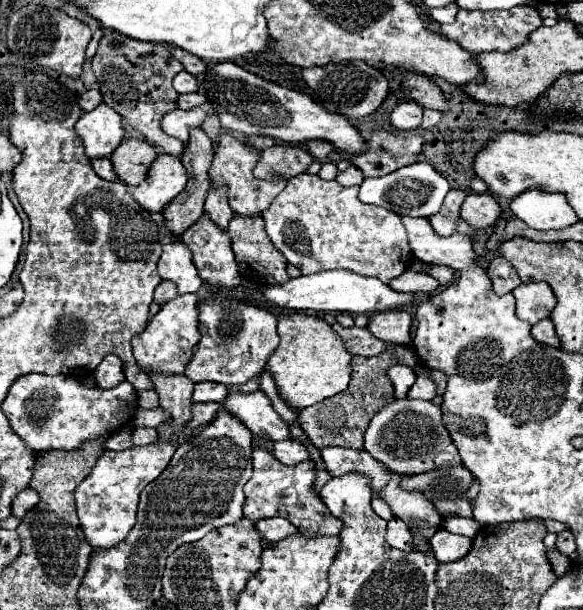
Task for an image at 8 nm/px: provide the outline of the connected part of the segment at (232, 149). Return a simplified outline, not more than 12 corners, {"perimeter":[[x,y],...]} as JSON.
{"perimeter":[[222,133],[208,171],[242,217],[260,215],[286,187],[252,175],[260,151]]}

